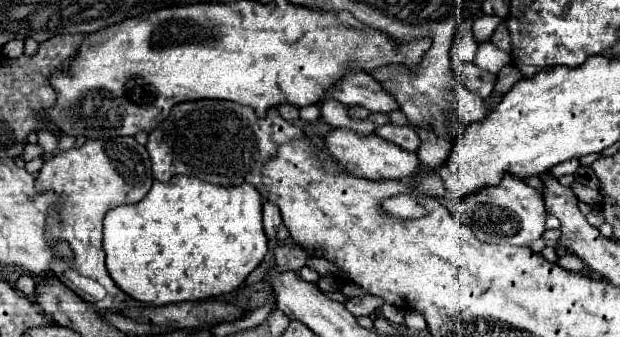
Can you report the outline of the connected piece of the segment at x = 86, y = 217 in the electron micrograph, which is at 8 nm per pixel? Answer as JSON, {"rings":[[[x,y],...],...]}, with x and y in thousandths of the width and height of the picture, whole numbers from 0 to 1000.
{"rings":[[[190,407],[190,430],[168,430],[168,418],[142,412],[132,436],[116,436],[74,472],[58,519],[58,537],[65,567],[87,567],[106,602],[103,614],[97,608],[81,632],[84,650],[77,703],[84,715],[110,715],[119,745],[119,774],[113,792],[171,852],[171,887],[158,893],[158,917],[190,923],[203,875],[171,804],[171,757],[165,739],[165,650],[177,620],[203,602],[219,602],[242,567],[248,531],[242,507],[239,448],[216,407]]]}

